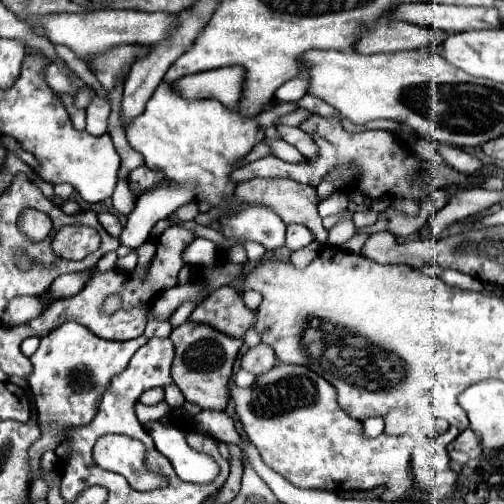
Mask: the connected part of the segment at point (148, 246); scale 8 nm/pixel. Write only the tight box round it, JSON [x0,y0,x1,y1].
[136,242,156,270]

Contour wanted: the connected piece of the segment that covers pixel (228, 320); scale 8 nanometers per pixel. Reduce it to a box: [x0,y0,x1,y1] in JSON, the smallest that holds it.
[190,286,256,338]

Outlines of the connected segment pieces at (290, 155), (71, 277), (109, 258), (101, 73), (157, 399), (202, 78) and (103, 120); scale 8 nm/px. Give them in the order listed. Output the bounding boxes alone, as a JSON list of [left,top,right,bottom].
[[268,140,306,164],[48,273,89,298],[95,252,118,272],[92,46,148,92],[140,388,164,406],[172,66,244,112],[86,96,110,136]]

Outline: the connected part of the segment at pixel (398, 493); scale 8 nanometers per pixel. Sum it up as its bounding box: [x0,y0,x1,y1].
[230,364,414,500]

